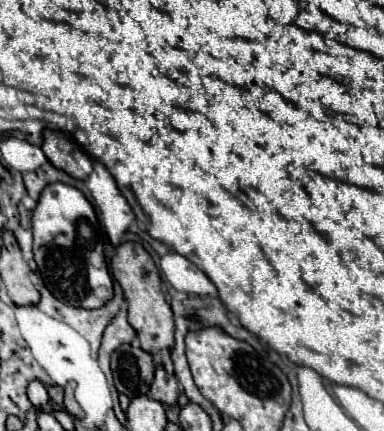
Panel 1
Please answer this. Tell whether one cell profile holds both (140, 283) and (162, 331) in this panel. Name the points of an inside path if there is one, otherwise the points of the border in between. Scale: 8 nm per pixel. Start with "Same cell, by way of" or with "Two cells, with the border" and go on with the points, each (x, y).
Same cell, by way of (156, 306)

